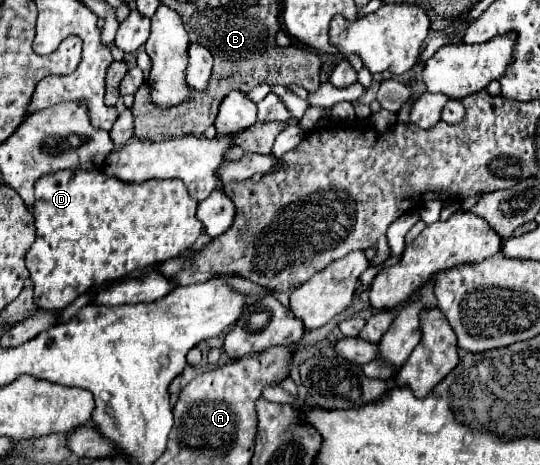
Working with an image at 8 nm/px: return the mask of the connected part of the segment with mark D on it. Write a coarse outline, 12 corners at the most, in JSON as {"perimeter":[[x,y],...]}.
{"perimeter":[[179,180],[35,184],[33,300],[179,256],[203,230]]}

